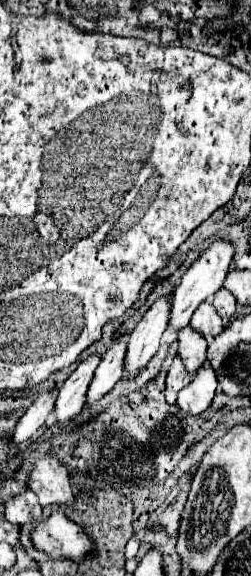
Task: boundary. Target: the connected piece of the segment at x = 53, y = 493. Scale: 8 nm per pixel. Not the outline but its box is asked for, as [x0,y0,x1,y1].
[29,451,75,505]

